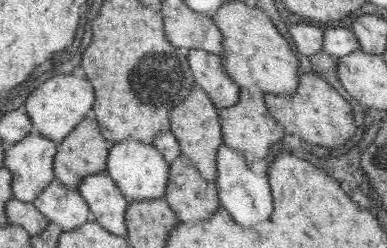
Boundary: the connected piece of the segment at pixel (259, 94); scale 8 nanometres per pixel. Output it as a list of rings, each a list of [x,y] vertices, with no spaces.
[[[253,86],[250,88],[241,88],[238,92],[238,100],[235,104],[229,104],[228,107],[218,108],[220,133],[223,134],[223,143],[227,146],[239,150],[244,154],[244,161],[251,165],[253,161],[261,160],[270,147],[277,141],[282,141],[287,133],[286,129],[269,114],[265,106],[263,91]]]

